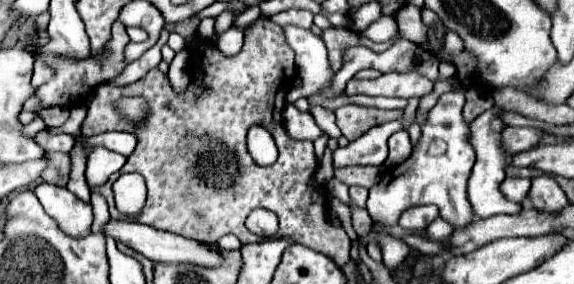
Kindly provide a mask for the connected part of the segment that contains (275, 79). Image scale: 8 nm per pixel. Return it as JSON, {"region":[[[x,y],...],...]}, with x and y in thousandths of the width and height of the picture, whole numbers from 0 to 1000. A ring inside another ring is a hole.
{"region":[[[453,56],[453,70],[439,77],[429,99],[429,141],[415,197],[394,204],[387,197],[387,183],[380,183],[373,155],[348,155],[348,176],[341,176],[334,218],[338,218],[341,268],[334,275],[321,331],[303,331],[296,282],[275,239],[268,239],[247,282],[216,310],[174,296],[167,317],[167,345],[160,352],[160,366],[153,366],[150,415],[139,444],[143,479],[164,479],[192,458],[233,465],[239,479],[240,504],[233,535],[206,606],[206,620],[220,606],[240,606],[254,627],[254,655],[261,655],[254,725],[233,775],[268,796],[275,810],[293,810],[303,824],[317,824],[324,838],[338,838],[345,852],[380,852],[383,831],[404,817],[422,845],[422,859],[432,859],[432,852],[453,852],[460,838],[449,838],[446,824],[429,810],[425,796],[429,761],[443,732],[467,732],[481,746],[488,775],[488,810],[477,831],[481,845],[509,838],[516,859],[526,859],[575,901],[592,944],[599,944],[603,923],[610,915],[606,894],[610,838],[596,803],[578,803],[568,789],[571,725],[564,718],[568,711],[564,662],[540,662],[540,634],[554,585],[544,500],[509,493],[491,444],[498,324],[509,310],[509,282],[516,268],[512,176],[502,162],[495,134],[495,106],[474,70],[463,70],[463,56]],[[230,338],[244,338],[254,359],[265,359],[258,366],[258,394],[247,437],[230,437],[216,401],[202,387],[202,359],[209,345],[230,345]],[[446,437],[460,444],[477,479],[488,528],[484,563],[463,592],[449,585],[429,528],[429,465]]]}

